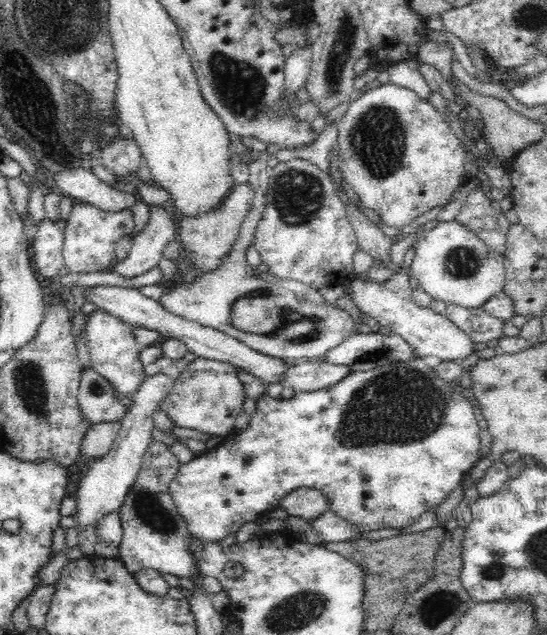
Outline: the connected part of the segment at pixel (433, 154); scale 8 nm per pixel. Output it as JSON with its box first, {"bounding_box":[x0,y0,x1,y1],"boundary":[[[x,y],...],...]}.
{"bounding_box":[336,82,470,234],"boundary":[[[388,82],[366,91],[356,101],[351,102],[337,127],[338,136],[336,144],[340,149],[340,157],[342,157],[341,171],[343,172],[343,178],[345,178],[346,184],[352,188],[352,192],[358,195],[362,203],[361,206],[364,206],[366,210],[374,210],[374,212],[380,216],[381,226],[394,234],[402,230],[404,226],[408,226],[408,224],[414,222],[414,220],[421,214],[424,214],[424,212],[432,210],[434,206],[443,207],[448,205],[450,199],[453,198],[454,192],[457,190],[456,188],[470,178],[464,169],[465,155],[460,139],[456,137],[450,125],[444,121],[442,115],[436,111],[436,108],[428,103],[426,98],[420,98],[420,96],[409,88],[402,88],[401,86],[396,86]]]}

